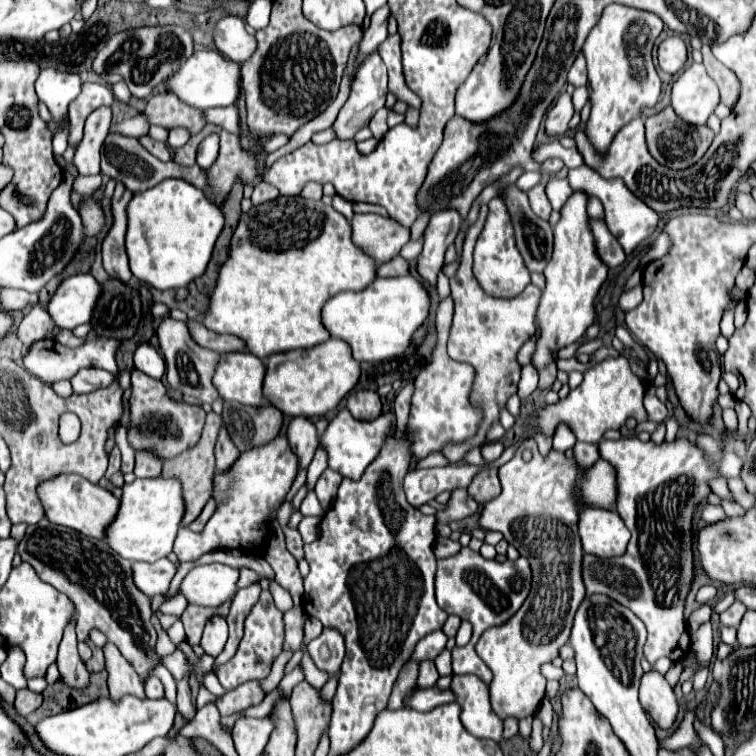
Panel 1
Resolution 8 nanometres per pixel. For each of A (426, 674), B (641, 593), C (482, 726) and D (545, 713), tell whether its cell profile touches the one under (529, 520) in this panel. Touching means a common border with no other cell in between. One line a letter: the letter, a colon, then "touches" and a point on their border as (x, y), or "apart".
A: apart
B: touches (615, 479)
C: touches (492, 706)
D: touches (538, 706)

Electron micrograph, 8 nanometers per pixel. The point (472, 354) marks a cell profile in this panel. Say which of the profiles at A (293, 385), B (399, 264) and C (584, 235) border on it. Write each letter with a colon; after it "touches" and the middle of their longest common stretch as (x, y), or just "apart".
A: apart
B: apart
C: touches (537, 309)

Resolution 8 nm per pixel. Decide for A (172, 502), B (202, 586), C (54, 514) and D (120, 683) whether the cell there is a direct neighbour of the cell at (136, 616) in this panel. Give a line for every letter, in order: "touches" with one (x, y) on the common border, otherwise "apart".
A: touches (116, 552)
B: apart
C: touches (74, 529)
D: touches (126, 659)

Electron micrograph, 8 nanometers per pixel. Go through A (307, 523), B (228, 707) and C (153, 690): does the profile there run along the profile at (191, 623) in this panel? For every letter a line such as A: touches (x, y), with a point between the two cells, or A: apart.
A: apart
B: apart
C: apart

